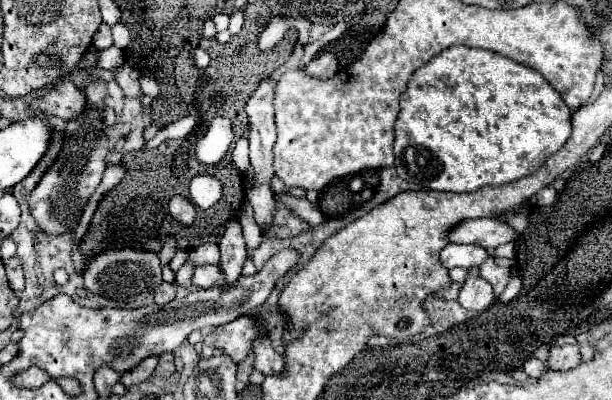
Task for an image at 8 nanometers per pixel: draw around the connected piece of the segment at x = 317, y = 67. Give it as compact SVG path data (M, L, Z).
M323 52L323 54L319 54L319 58L313 58L309 62L305 72L309 76L317 76L317 78L331 78L337 72L337 58L331 52Z

